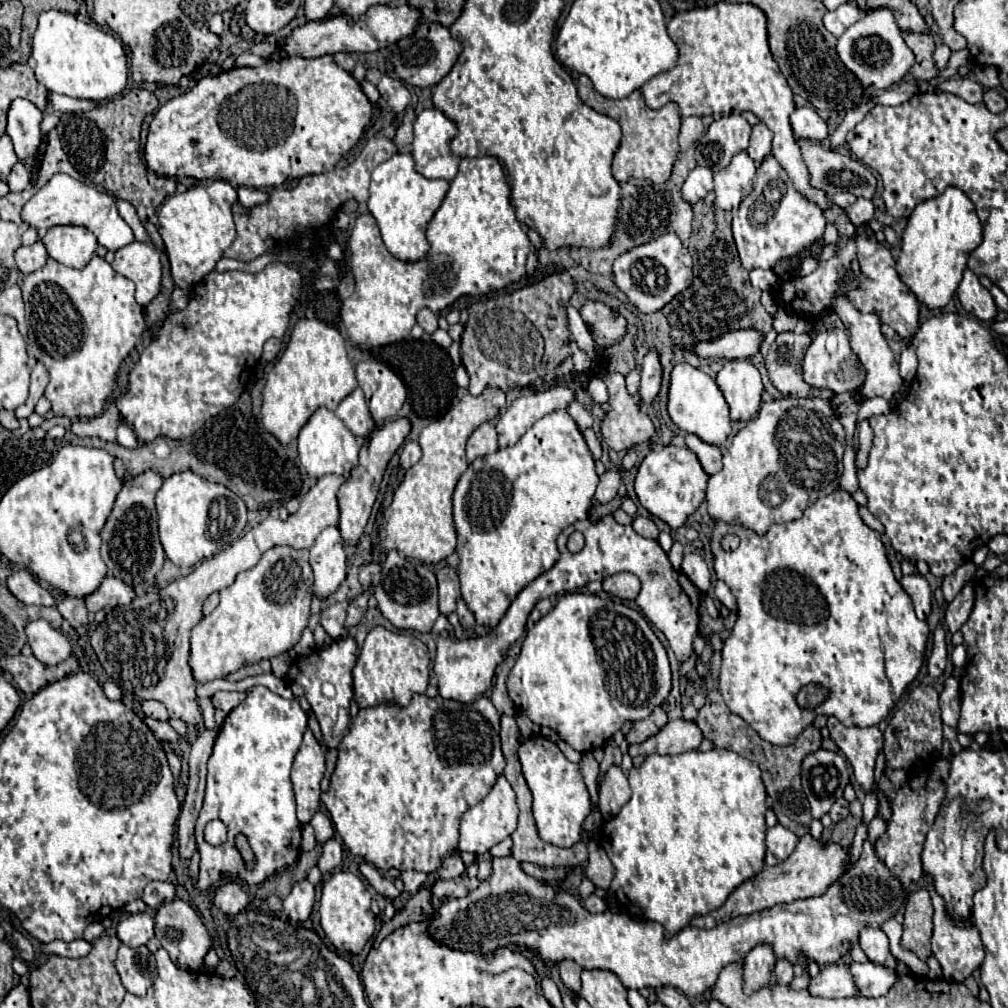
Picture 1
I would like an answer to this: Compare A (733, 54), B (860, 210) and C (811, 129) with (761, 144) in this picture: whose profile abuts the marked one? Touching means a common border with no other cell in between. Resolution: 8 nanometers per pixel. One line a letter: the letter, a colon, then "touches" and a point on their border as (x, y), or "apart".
A: touches (771, 134)
B: apart
C: apart

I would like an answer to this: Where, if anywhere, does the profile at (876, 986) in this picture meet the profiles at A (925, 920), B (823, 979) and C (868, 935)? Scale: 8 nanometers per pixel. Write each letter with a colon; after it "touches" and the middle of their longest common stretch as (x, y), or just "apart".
A: apart
B: touches (854, 979)
C: touches (885, 966)

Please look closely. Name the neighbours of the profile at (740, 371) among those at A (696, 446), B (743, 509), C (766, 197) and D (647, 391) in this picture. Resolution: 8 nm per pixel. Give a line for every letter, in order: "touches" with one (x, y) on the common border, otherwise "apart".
A: apart
B: touches (756, 413)
C: apart
D: apart

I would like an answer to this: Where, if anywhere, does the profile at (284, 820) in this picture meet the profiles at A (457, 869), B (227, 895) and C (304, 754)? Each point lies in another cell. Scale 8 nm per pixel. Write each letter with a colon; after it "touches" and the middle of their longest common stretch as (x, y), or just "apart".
A: apart
B: touches (231, 878)
C: touches (291, 782)

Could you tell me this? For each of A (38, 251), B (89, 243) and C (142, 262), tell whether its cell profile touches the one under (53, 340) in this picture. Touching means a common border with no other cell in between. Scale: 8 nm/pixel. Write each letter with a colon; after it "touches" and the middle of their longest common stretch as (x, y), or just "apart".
A: touches (35, 270)
B: touches (71, 266)
C: touches (132, 282)

